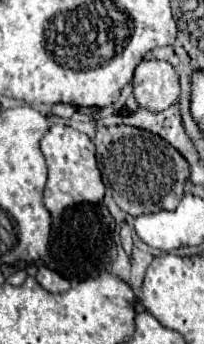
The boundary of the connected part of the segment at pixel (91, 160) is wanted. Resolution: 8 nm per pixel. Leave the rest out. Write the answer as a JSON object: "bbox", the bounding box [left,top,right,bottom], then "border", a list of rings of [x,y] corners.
{"bbox":[41,123,105,217],"border":[[[57,123],[49,127],[49,131],[41,139],[41,151],[49,165],[49,181],[45,187],[45,207],[53,217],[59,217],[67,207],[77,203],[89,203],[89,201],[103,201],[105,185],[101,181],[101,173],[97,169],[95,161],[95,145],[93,141],[63,123]]]}

